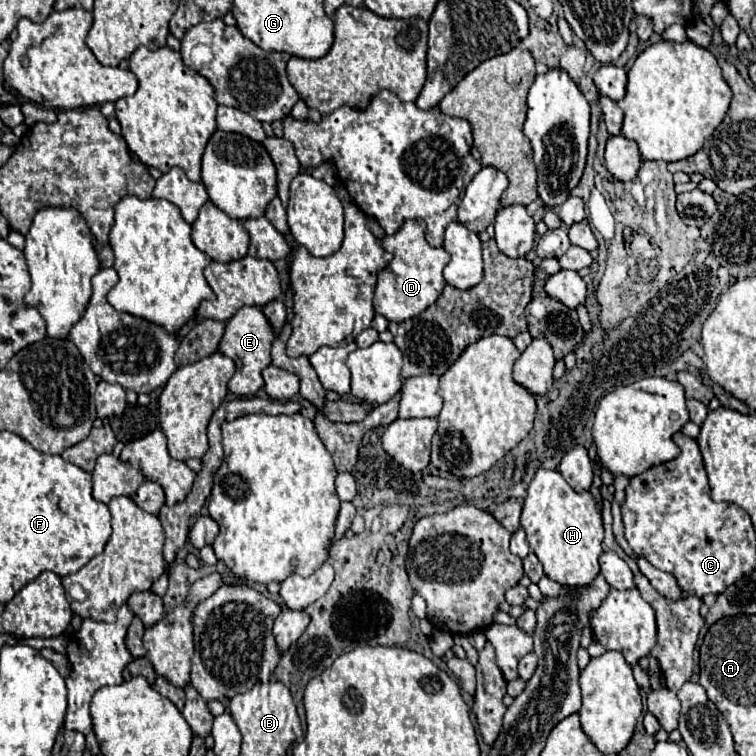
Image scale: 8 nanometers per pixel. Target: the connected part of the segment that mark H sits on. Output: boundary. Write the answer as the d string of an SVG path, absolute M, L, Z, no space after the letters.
M540 468L528 488L528 496L522 506L522 528L526 530L526 538L530 548L538 556L544 566L544 574L572 588L588 586L600 572L598 558L602 554L602 516L596 510L594 498L590 492L574 492L570 484L560 476L558 470Z

